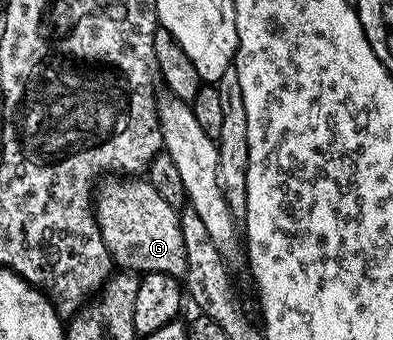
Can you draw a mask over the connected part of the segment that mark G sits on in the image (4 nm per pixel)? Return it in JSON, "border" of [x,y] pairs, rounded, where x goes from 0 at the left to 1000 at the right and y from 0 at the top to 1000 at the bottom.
{"border":[[[282,515],[249,535],[237,568],[242,653],[267,703],[285,771],[305,794],[346,809],[417,803],[458,821],[476,812],[471,703],[461,679],[458,618],[420,597],[372,526],[316,526]]]}

